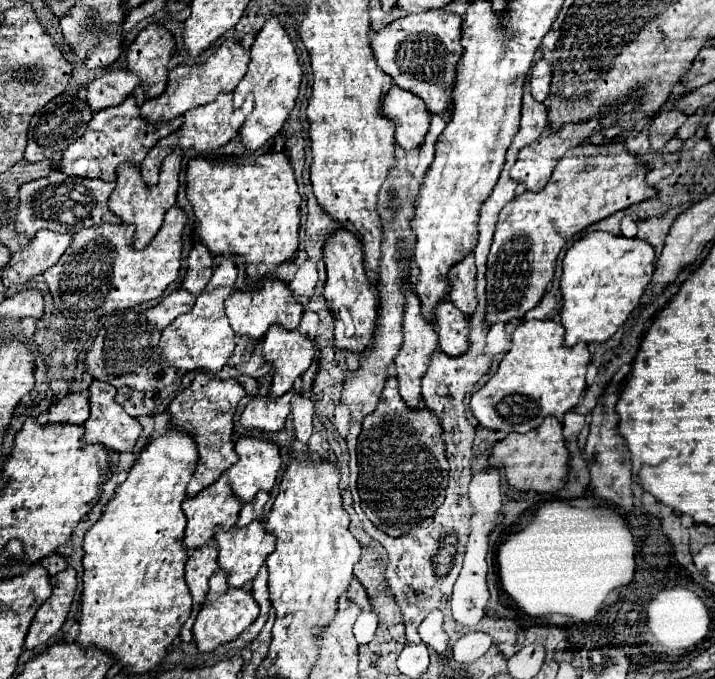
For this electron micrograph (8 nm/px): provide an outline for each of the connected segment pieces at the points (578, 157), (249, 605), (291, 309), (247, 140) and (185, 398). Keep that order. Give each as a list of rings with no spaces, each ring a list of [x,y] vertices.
[[[623,142],[613,146],[591,144],[589,148],[573,148],[567,152],[541,192],[523,192],[513,198],[499,214],[487,260],[485,324],[511,322],[533,310],[553,280],[559,252],[577,232],[617,210],[653,198],[657,192],[645,184],[645,174],[647,168],[643,162],[631,156]]]
[[[215,572],[209,580],[207,600],[203,602],[203,608],[193,624],[193,636],[195,636],[197,650],[201,654],[209,654],[217,646],[229,640],[235,640],[235,636],[245,632],[257,620],[257,616],[259,616],[259,604],[253,600],[251,592],[245,592],[241,588],[227,588],[227,578],[223,576],[223,572]]]
[[[275,280],[275,282],[265,282],[265,286],[261,290],[257,290],[257,292],[233,292],[225,300],[225,314],[227,314],[229,322],[231,322],[231,328],[237,334],[251,336],[251,338],[259,340],[259,338],[265,336],[265,332],[273,324],[281,324],[285,330],[295,330],[299,326],[303,308],[293,298],[293,294],[287,288],[287,284]]]
[[[271,18],[265,22],[261,32],[257,34],[257,38],[251,46],[249,70],[233,92],[233,96],[235,96],[233,106],[235,108],[239,108],[243,104],[247,94],[255,96],[255,108],[239,132],[241,144],[247,152],[259,150],[269,138],[273,138],[281,130],[283,122],[287,120],[289,112],[295,106],[299,84],[301,84],[301,66],[297,62],[295,48],[291,44],[287,32],[283,30],[283,26],[277,22],[277,18]]]
[[[197,374],[189,388],[185,388],[167,408],[169,412],[169,424],[181,432],[191,432],[193,440],[197,442],[199,462],[197,470],[187,486],[187,496],[195,496],[209,484],[213,484],[227,468],[231,468],[237,462],[235,450],[233,450],[233,412],[239,404],[239,400],[245,396],[245,390],[237,380],[215,380],[207,374]]]

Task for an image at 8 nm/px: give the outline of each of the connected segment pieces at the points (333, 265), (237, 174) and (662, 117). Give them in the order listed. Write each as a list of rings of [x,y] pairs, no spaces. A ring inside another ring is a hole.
[[[337,228],[329,234],[329,238],[323,244],[323,260],[327,268],[323,296],[335,318],[335,346],[359,354],[371,342],[377,316],[377,298],[363,266],[363,250],[359,238],[345,228]]]
[[[279,152],[279,154],[263,154],[259,156],[257,160],[249,162],[249,164],[217,164],[217,162],[211,162],[209,158],[193,158],[189,160],[187,164],[187,198],[193,206],[193,212],[195,212],[195,230],[197,230],[197,236],[201,238],[201,242],[209,248],[211,254],[239,254],[243,260],[245,260],[245,270],[247,270],[247,278],[265,278],[269,272],[273,272],[279,264],[283,264],[285,260],[289,260],[295,250],[297,250],[297,244],[299,244],[299,204],[301,204],[301,196],[297,192],[297,182],[295,182],[295,176],[293,176],[293,168],[289,164],[289,158]]]
[[[661,110],[655,120],[651,122],[651,128],[649,128],[649,142],[651,142],[651,148],[653,150],[661,150],[673,136],[675,132],[679,130],[679,126],[685,122],[685,114],[679,112],[679,110]]]

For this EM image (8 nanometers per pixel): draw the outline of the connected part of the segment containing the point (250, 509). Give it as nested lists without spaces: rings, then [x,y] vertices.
[[[259,492],[259,496],[255,496],[255,500],[251,500],[251,504],[245,504],[243,510],[239,512],[239,520],[237,520],[237,528],[245,528],[249,522],[259,520],[263,516],[263,506],[269,500],[267,492]]]

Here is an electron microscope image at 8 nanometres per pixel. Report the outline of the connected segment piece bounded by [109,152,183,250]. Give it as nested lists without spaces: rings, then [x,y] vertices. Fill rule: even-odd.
[[[173,152],[171,156],[167,156],[161,164],[159,170],[159,182],[153,188],[147,188],[141,180],[139,174],[139,166],[135,164],[121,164],[117,168],[117,182],[115,182],[115,190],[109,196],[109,210],[113,214],[117,214],[121,218],[123,224],[133,224],[135,226],[135,234],[133,234],[133,248],[135,250],[143,250],[159,232],[161,224],[163,224],[163,216],[165,212],[175,206],[175,198],[177,198],[177,188],[179,188],[179,168],[181,168],[181,152]]]

